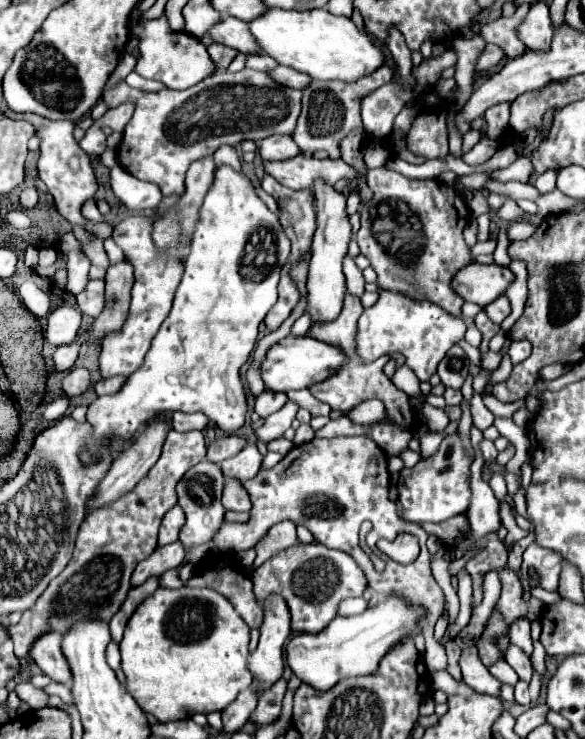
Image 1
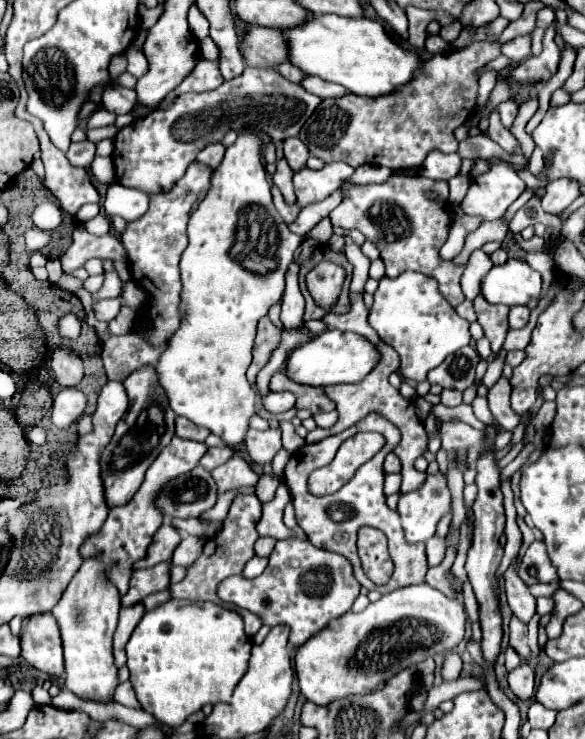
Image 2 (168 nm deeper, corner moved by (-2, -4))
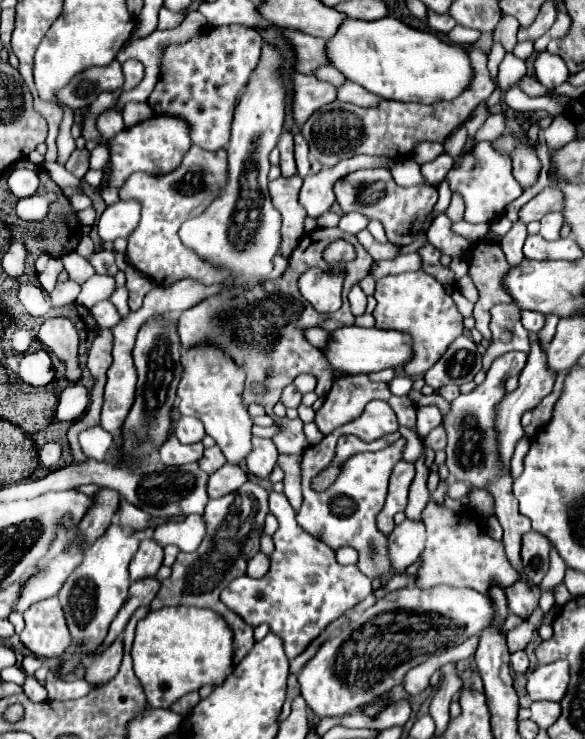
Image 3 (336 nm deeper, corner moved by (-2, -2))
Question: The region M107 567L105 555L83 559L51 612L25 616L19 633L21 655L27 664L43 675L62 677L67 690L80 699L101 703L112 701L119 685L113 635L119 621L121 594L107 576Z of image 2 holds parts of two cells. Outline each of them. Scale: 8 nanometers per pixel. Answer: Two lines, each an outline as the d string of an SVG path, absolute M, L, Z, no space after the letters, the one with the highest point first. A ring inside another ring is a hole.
M96 554L83 559L80 569L64 590L60 601L52 608L59 624L65 670L62 674L67 690L80 699L109 703L118 683L118 669L114 664L113 635L121 610L121 594L107 576L105 555Z
M51 612L25 616L19 637L21 655L27 664L43 675L62 676L65 670L62 638Z

